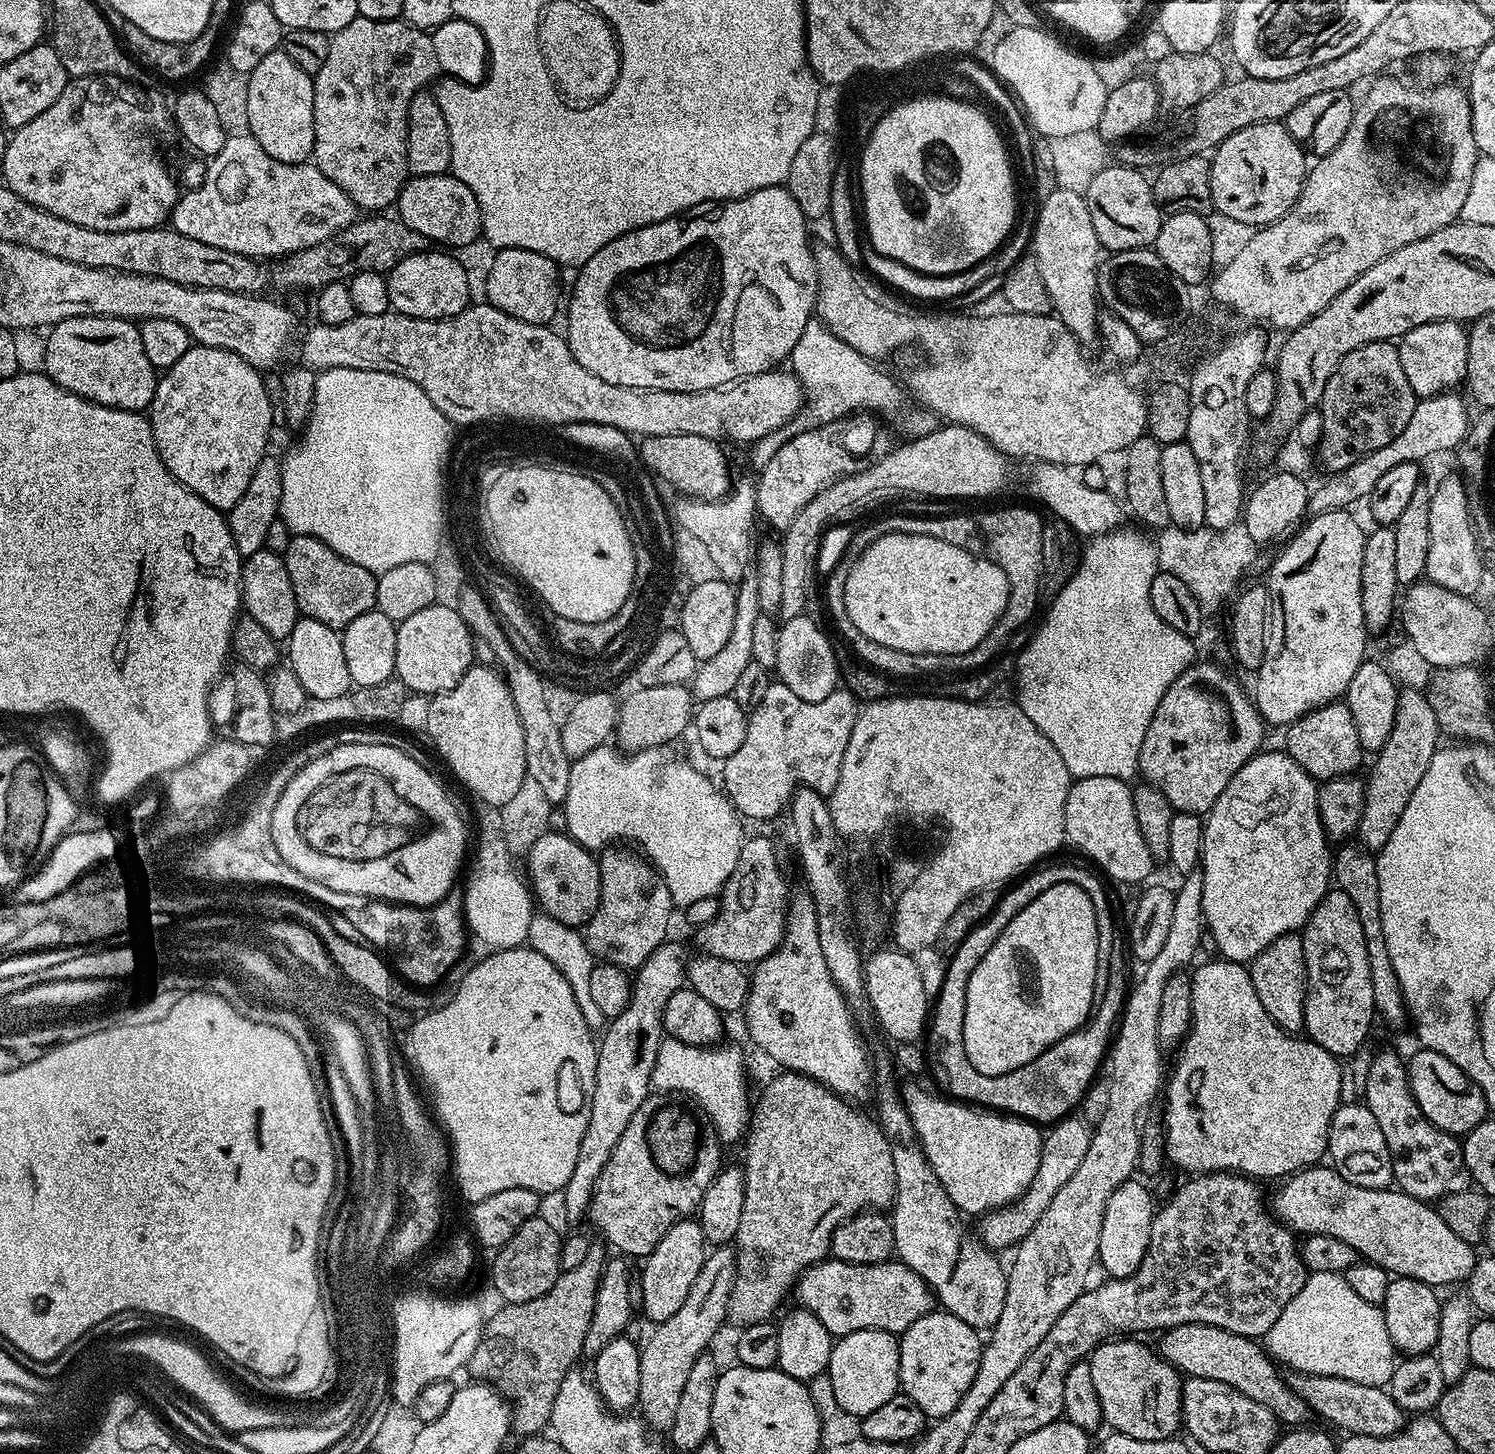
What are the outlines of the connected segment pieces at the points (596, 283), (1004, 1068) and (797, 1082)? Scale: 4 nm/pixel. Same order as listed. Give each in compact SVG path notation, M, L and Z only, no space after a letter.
M784 186L763 188L757 192L752 192L749 196L743 196L741 200L726 200L723 202L701 204L697 207L689 208L687 212L682 212L679 216L672 216L669 220L663 220L662 222L651 224L645 228L635 228L625 236L620 236L614 242L610 242L605 248L600 250L598 254L594 254L594 258L590 258L586 261L579 269L579 272L580 277L576 280L576 289L572 292L573 300L568 304L568 332L566 331L568 349L574 354L574 358L579 364L586 366L586 370L590 370L590 374L602 378L602 382L610 382L614 386L622 386L623 388L657 388L658 390L670 390L671 392L697 392L698 390L710 390L714 386L722 386L722 382L734 382L735 380L741 380L747 376L779 369L781 365L783 365L780 363L782 363L783 360L785 363L785 361L791 357L794 345L798 343L798 338L802 338L802 330L806 330L809 320L813 319L816 311L818 270L814 262L808 225L802 214L802 210L798 210L798 202L794 202L794 198L789 194L787 187Z
M1057 882L1049 888L1044 888L1029 904L1025 903L1010 918L1008 925L998 934L998 938L984 951L978 966L974 966L974 974L970 974L969 985L966 986L966 1010L965 1026L962 1029L962 1038L965 1040L966 1058L974 1066L974 1070L982 1070L982 1074L997 1076L998 1074L1010 1074L1010 1070L1018 1070L1018 1066L1026 1066L1034 1062L1043 1052L1056 1047L1056 1043L1062 1038L1076 1032L1081 1025L1087 1023L1088 1017L1094 1011L1094 1005L1098 999L1098 918L1094 918L1094 902L1090 902L1090 894L1073 884Z
M787 1070L781 1071L779 1073L781 1076L776 1076L768 1085L764 1088L764 1093L760 1096L760 1101L755 1101L754 1107L750 1112L750 1123L746 1131L746 1141L748 1140L748 1145L744 1148L744 1161L742 1161L742 1167L744 1169L744 1181L746 1182L746 1202L742 1205L742 1222L738 1225L738 1234L736 1235L734 1241L734 1247L736 1249L736 1281L734 1282L734 1290L730 1294L730 1302L728 1303L728 1320L731 1323L736 1323L736 1326L743 1326L745 1324L757 1324L763 1320L772 1320L773 1317L777 1315L776 1307L783 1302L784 1299L789 1299L790 1293L795 1289L796 1281L800 1279L800 1275L807 1270L811 1264L818 1264L821 1260L825 1259L829 1255L830 1249L832 1247L832 1235L834 1230L842 1222L846 1222L851 1218L851 1216L856 1215L858 1212L863 1212L865 1210L884 1210L889 1207L895 1201L896 1198L896 1175L894 1174L894 1158L892 1157L892 1145L887 1136L884 1135L884 1131L881 1130L879 1123L871 1115L868 1116L864 1112L859 1112L857 1105L855 1103L849 1102L844 1099L843 1096L839 1096L836 1092L831 1092L826 1086L822 1086L814 1078L809 1076L804 1076L800 1072L789 1072Z

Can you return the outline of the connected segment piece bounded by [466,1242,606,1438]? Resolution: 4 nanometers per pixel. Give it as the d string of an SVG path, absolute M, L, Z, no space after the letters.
M592 1243L586 1254L586 1262L579 1264L575 1270L561 1272L554 1286L550 1286L542 1298L534 1298L534 1302L504 1304L493 1316L491 1313L487 1317L482 1338L468 1359L467 1371L472 1371L477 1381L487 1382L504 1393L512 1409L511 1427L520 1431L521 1437L527 1438L539 1433L547 1425L550 1410L554 1410L554 1398L558 1396L558 1386L562 1386L562 1378L573 1371L575 1364L572 1363L584 1352L586 1330L594 1314L594 1298L606 1260L605 1245L599 1243Z

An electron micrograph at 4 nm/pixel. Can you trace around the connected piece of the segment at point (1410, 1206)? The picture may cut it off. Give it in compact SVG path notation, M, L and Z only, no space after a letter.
M1313 1166L1301 1168L1299 1172L1287 1177L1280 1193L1270 1204L1277 1220L1297 1234L1330 1234L1330 1238L1342 1238L1346 1246L1354 1246L1357 1257L1367 1263L1382 1266L1393 1277L1409 1276L1418 1282L1433 1286L1440 1284L1460 1284L1467 1281L1470 1270L1476 1264L1478 1252L1473 1245L1462 1242L1446 1222L1442 1222L1439 1211L1431 1203L1414 1198L1410 1194L1389 1186L1380 1189L1367 1189L1366 1186L1351 1184L1337 1172L1335 1167Z

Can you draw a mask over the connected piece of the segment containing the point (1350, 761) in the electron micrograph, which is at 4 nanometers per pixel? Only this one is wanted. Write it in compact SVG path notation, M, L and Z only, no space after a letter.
M1347 703L1324 704L1322 707L1314 709L1313 712L1306 713L1302 718L1298 718L1293 724L1287 725L1286 732L1288 732L1288 737L1285 738L1285 745L1283 745L1286 753L1298 766L1302 766L1302 770L1312 776L1313 780L1317 782L1333 780L1339 776L1353 775L1357 771L1356 767L1360 764L1362 749L1358 742L1358 730L1354 730L1354 718L1350 714Z

